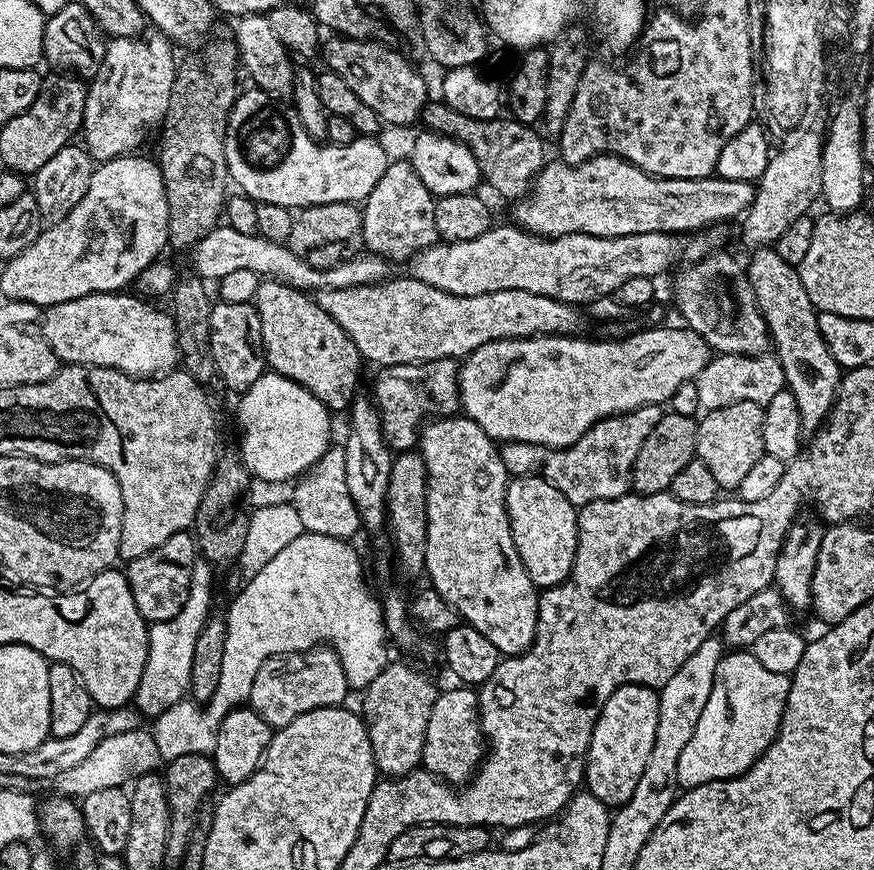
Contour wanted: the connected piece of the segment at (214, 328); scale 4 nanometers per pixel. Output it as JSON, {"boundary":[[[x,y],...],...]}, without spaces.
{"boundary":[[[213,303],[210,314],[210,350],[214,354],[214,366],[219,383],[225,384],[235,394],[242,394],[266,371],[262,322],[258,322],[255,303]]]}

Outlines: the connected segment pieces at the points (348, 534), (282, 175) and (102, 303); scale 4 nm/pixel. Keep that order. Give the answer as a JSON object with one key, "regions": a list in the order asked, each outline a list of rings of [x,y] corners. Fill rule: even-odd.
{"regions":[[[[331,445],[315,466],[296,483],[290,503],[299,515],[305,531],[326,534],[327,537],[351,539],[361,529],[360,515],[346,483],[346,458],[343,445]]],[[[258,87],[249,89],[249,92],[241,91],[237,95],[224,135],[228,179],[235,187],[236,184],[240,187],[237,189],[243,195],[257,204],[273,204],[289,210],[309,208],[315,204],[359,205],[367,200],[370,190],[378,186],[378,178],[386,174],[390,163],[390,155],[379,144],[379,139],[357,135],[356,140],[349,144],[319,144],[306,134],[306,126],[302,126],[295,107],[284,102],[270,102],[270,97]]],[[[95,292],[70,302],[51,304],[42,312],[42,335],[57,361],[116,368],[128,376],[151,378],[173,371],[180,359],[176,327],[167,311],[148,308],[149,301],[120,292]]]]}

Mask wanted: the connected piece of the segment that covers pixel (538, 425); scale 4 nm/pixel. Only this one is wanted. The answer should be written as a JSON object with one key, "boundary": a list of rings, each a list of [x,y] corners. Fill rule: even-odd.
{"boundary":[[[648,326],[645,332],[636,332],[633,336],[624,336],[621,340],[576,340],[575,335],[571,336],[526,336],[518,340],[491,340],[478,350],[474,350],[470,355],[463,357],[458,368],[458,379],[460,381],[460,406],[463,415],[469,420],[478,422],[482,430],[491,440],[512,444],[513,442],[526,442],[527,444],[537,444],[543,448],[569,448],[586,432],[593,428],[600,420],[605,420],[607,416],[619,416],[626,412],[633,412],[635,408],[641,408],[647,404],[667,405],[671,401],[674,390],[682,386],[682,382],[695,380],[697,374],[701,372],[710,359],[710,349],[708,344],[694,330],[686,326],[680,328],[664,328],[665,326]]]}

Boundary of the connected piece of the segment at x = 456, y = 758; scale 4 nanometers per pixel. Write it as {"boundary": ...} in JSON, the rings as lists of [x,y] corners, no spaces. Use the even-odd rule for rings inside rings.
{"boundary":[[[455,686],[439,693],[426,722],[426,742],[422,746],[423,771],[433,772],[445,784],[459,786],[476,775],[486,755],[484,732],[480,729],[480,697],[472,686]]]}

